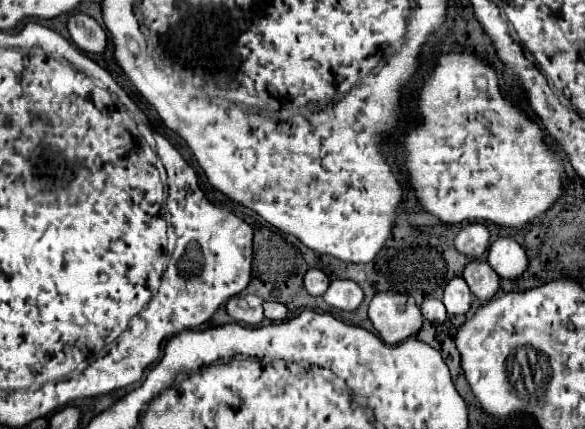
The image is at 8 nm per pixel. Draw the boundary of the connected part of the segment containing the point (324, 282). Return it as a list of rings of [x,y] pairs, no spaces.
[[[310,268],[304,274],[304,286],[306,286],[308,294],[312,294],[312,296],[322,296],[322,292],[326,292],[328,284],[330,284],[330,278],[318,268]]]

